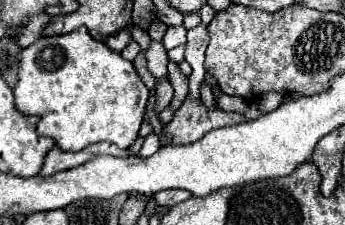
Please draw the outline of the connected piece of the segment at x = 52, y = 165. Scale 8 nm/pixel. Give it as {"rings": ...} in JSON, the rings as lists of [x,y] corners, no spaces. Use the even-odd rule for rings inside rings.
{"rings":[[[110,142],[92,144],[92,146],[88,146],[88,148],[80,150],[80,152],[62,152],[58,146],[52,146],[50,152],[46,154],[46,162],[44,162],[42,170],[40,170],[40,176],[50,176],[50,174],[56,174],[56,172],[62,172],[62,170],[76,168],[76,166],[86,164],[88,160],[92,160],[94,156],[100,156],[100,154],[128,156],[126,150],[120,150]]]}

